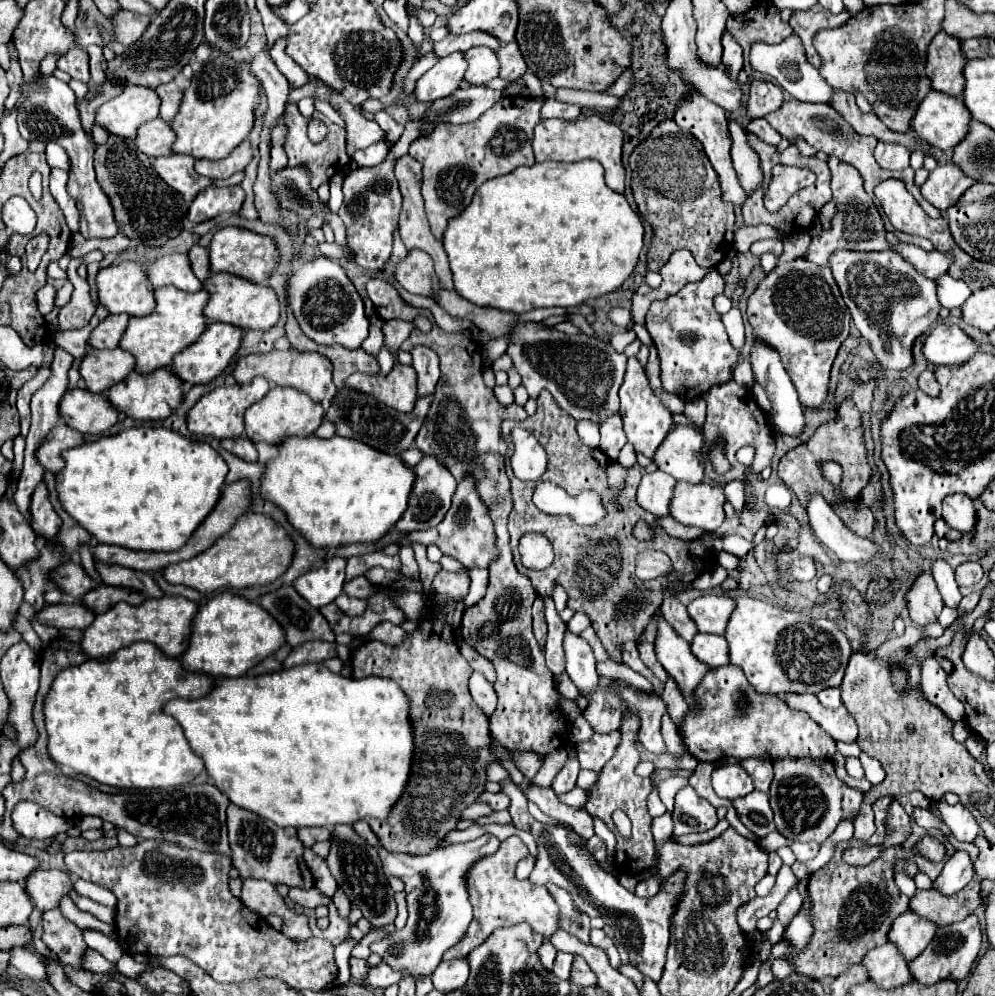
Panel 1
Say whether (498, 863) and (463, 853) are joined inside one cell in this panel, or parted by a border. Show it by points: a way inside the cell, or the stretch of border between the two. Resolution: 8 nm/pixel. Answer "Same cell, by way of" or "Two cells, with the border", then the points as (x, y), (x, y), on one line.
Two cells, with the border (464, 936), (473, 919), (473, 907), (470, 901), (467, 882), (468, 873), (481, 858), (486, 858), (496, 853), (501, 843)

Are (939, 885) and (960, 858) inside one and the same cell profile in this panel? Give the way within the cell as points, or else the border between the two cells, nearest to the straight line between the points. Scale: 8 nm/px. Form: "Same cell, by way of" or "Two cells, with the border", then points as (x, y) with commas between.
Same cell, by way of (952, 873)

